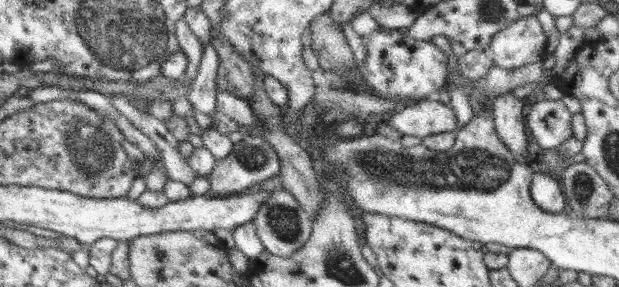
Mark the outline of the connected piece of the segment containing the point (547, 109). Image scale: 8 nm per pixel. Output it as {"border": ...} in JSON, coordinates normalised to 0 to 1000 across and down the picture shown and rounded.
{"border":[[[863,345],[853,359],[848,401],[855,460],[877,519],[900,516],[926,474],[924,408],[906,345]]]}

